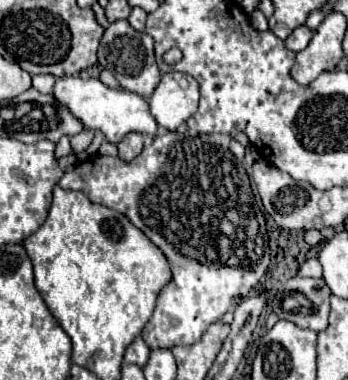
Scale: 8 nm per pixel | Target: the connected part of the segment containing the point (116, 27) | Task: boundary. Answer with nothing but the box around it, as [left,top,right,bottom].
[97,19,161,97]

